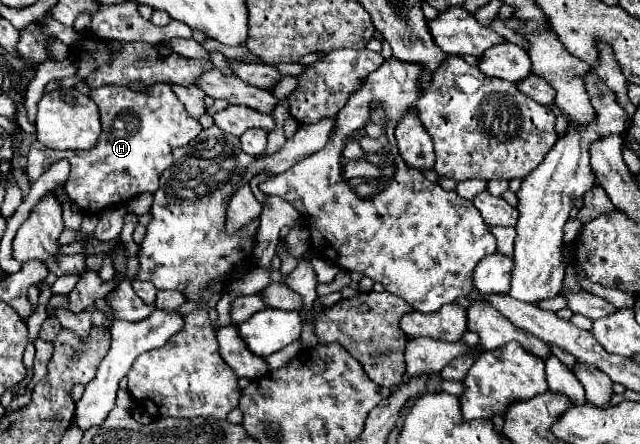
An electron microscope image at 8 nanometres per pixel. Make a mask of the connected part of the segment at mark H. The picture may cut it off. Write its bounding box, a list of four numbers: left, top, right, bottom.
[28,82,200,212]

